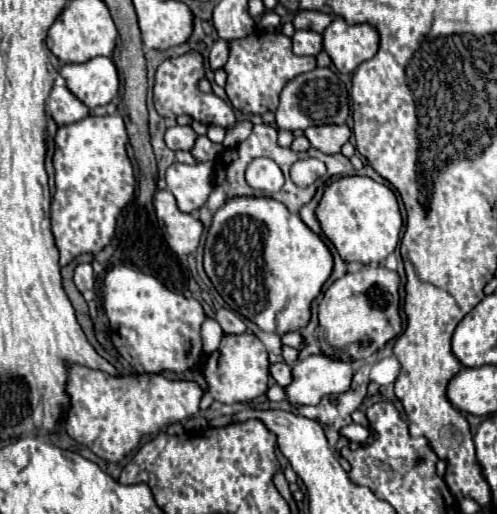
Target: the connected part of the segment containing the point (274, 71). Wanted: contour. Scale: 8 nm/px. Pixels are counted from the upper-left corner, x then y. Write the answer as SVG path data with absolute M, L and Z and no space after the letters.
M254 33L246 39L236 39L236 41L230 41L230 57L228 57L228 63L224 65L226 73L228 73L228 79L226 79L226 95L230 99L230 103L242 111L244 115L252 115L252 117L260 117L262 113L266 111L276 111L278 107L278 97L280 97L280 91L282 87L294 79L296 75L300 73L306 73L306 71L312 71L316 67L316 59L314 57L298 57L292 53L292 41L290 37L282 35L282 33Z

